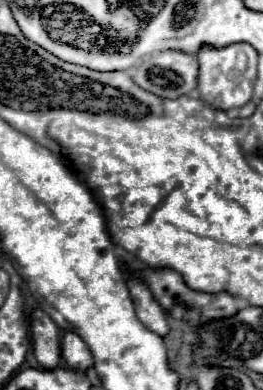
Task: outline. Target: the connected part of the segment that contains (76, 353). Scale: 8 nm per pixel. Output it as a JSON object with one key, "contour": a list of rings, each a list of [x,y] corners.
{"contour":[[[65,333],[63,343],[61,343],[61,353],[63,353],[65,363],[71,369],[87,371],[89,367],[93,367],[93,355],[87,343],[77,333]]]}

